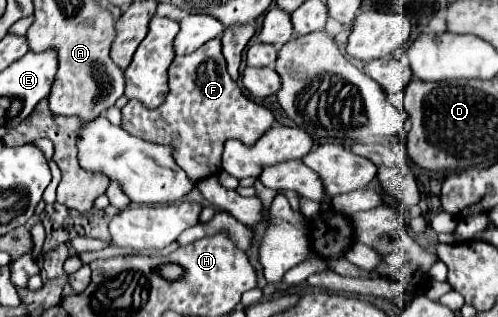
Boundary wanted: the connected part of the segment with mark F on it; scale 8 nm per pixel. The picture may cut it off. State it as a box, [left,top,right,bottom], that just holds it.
[121,38,275,182]

